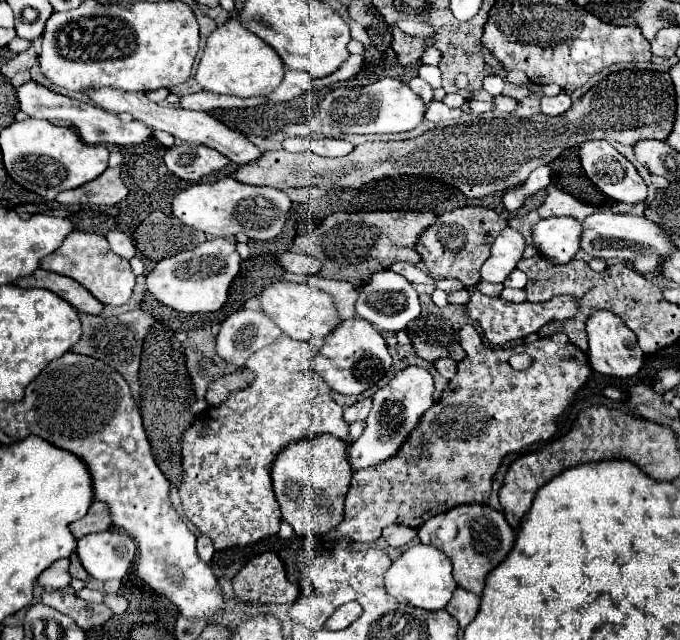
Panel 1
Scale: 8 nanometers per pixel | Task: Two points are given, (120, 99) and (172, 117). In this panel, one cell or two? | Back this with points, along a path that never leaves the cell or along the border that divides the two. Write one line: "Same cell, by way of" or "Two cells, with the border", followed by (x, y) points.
Same cell, by way of (146, 109)

